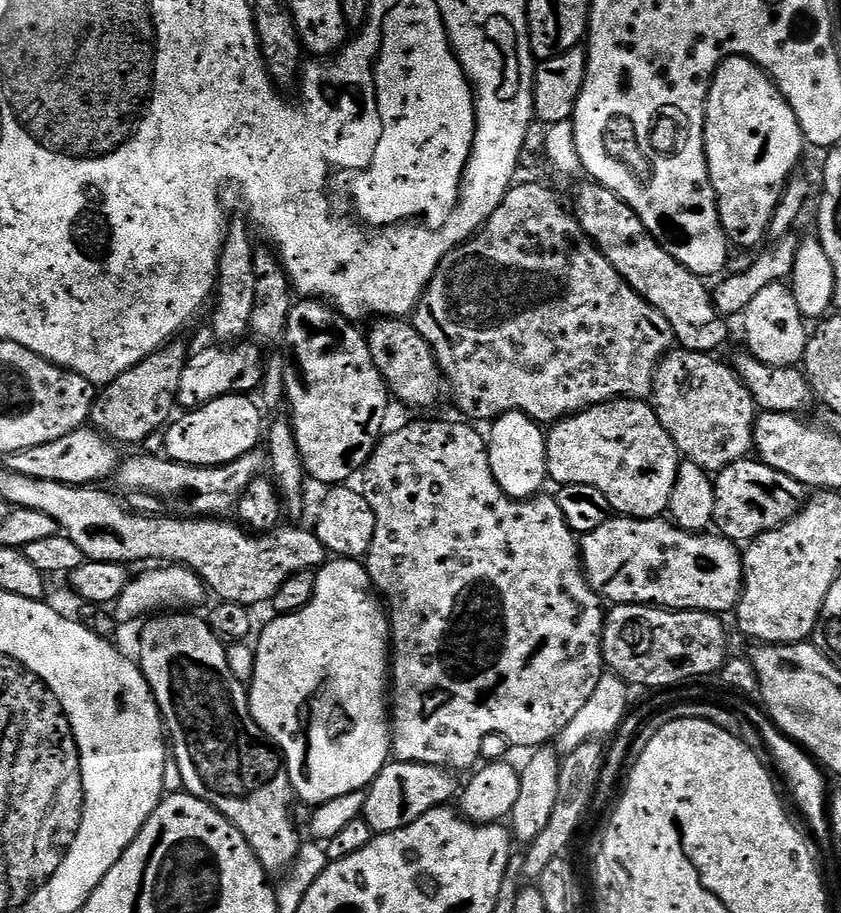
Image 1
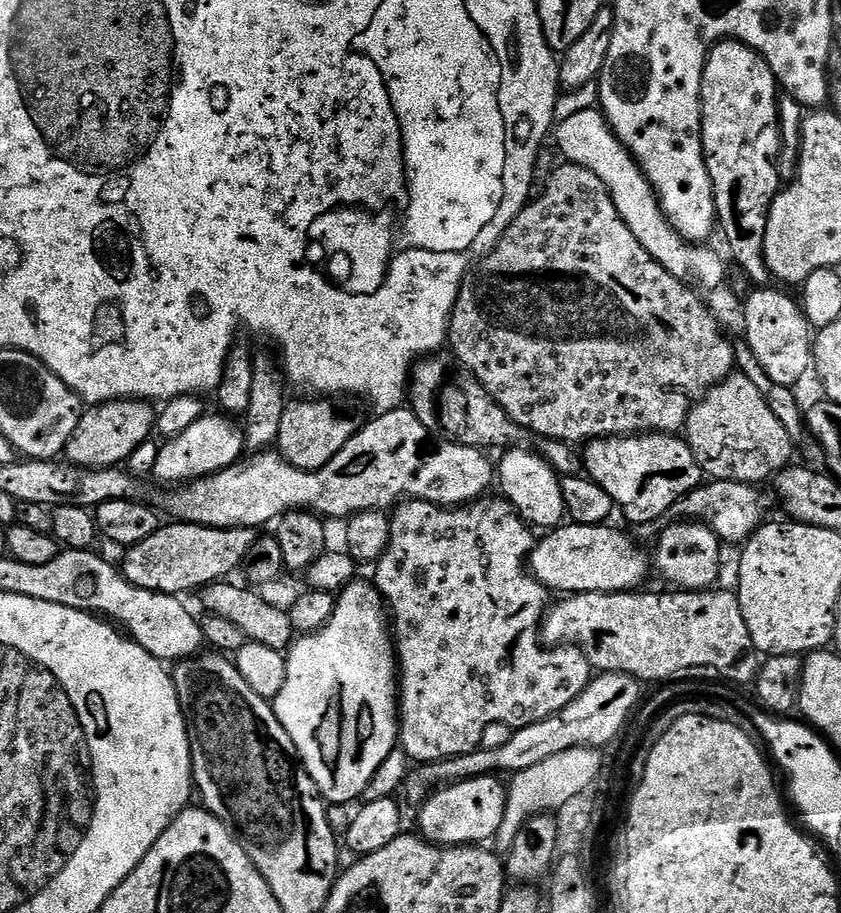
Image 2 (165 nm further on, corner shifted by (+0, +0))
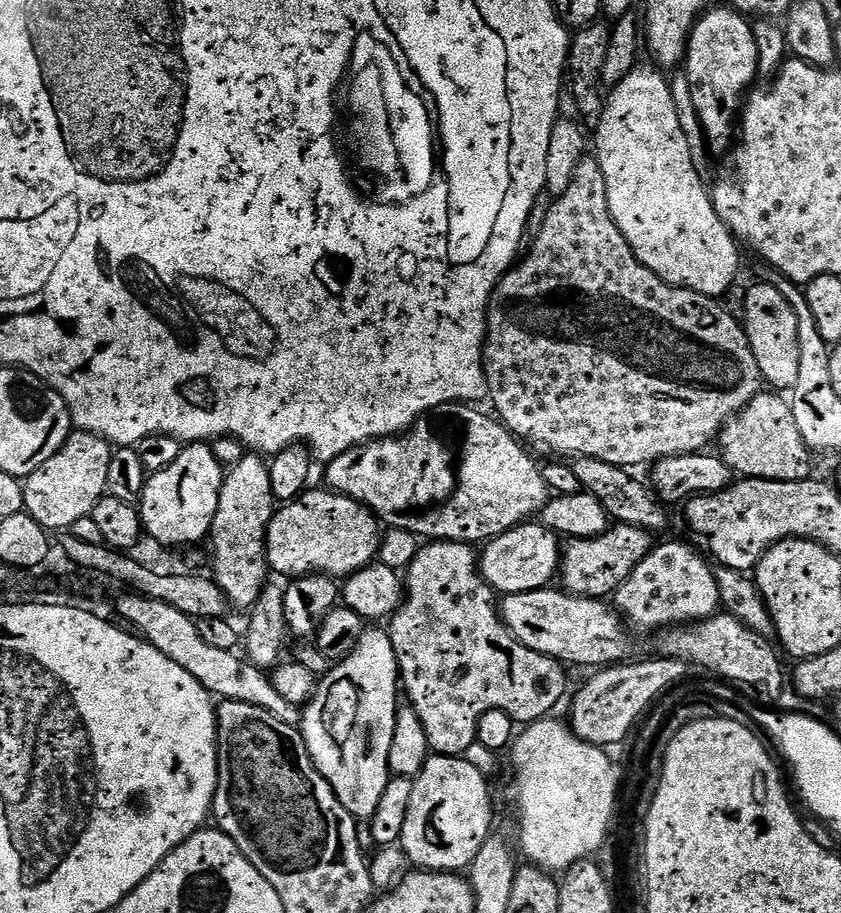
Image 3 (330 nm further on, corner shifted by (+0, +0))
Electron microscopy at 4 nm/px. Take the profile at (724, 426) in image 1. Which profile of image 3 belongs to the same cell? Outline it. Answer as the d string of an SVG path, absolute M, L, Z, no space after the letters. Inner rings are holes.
M762 390L720 429L718 455L733 473L754 480L807 480L813 475L813 453L798 434L791 403L780 396L783 395Z

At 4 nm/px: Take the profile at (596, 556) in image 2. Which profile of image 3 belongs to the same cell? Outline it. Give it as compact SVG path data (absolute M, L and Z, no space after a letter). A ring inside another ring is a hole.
M543 523L518 524L500 536L493 536L483 548L478 556L480 576L497 594L509 596L533 592L549 587L557 579L562 559L562 540L557 533L544 527Z

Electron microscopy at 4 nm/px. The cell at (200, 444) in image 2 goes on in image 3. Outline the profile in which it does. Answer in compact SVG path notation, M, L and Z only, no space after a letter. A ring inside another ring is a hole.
M192 442L181 447L175 462L166 466L166 470L151 473L144 487L138 507L146 535L171 550L180 550L183 544L207 541L218 510L225 473L225 466L220 464L207 443Z

